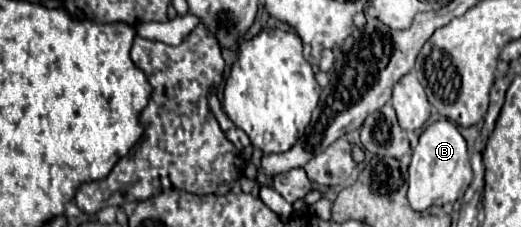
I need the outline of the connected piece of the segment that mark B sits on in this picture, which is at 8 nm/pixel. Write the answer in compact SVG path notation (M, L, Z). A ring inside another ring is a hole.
M440 119L422 131L408 173L408 201L414 211L426 211L432 205L454 203L468 189L472 183L470 155L466 149L466 139L452 121Z

